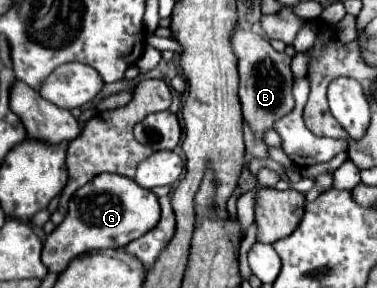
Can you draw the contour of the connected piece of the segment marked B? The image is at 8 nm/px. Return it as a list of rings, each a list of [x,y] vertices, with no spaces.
[[[235,27],[231,33],[231,49],[237,57],[239,101],[243,107],[243,117],[261,139],[261,133],[265,129],[271,129],[273,123],[281,119],[281,115],[287,115],[293,109],[293,75],[289,69],[291,57],[287,57],[285,53],[277,53],[265,37],[241,27]]]

